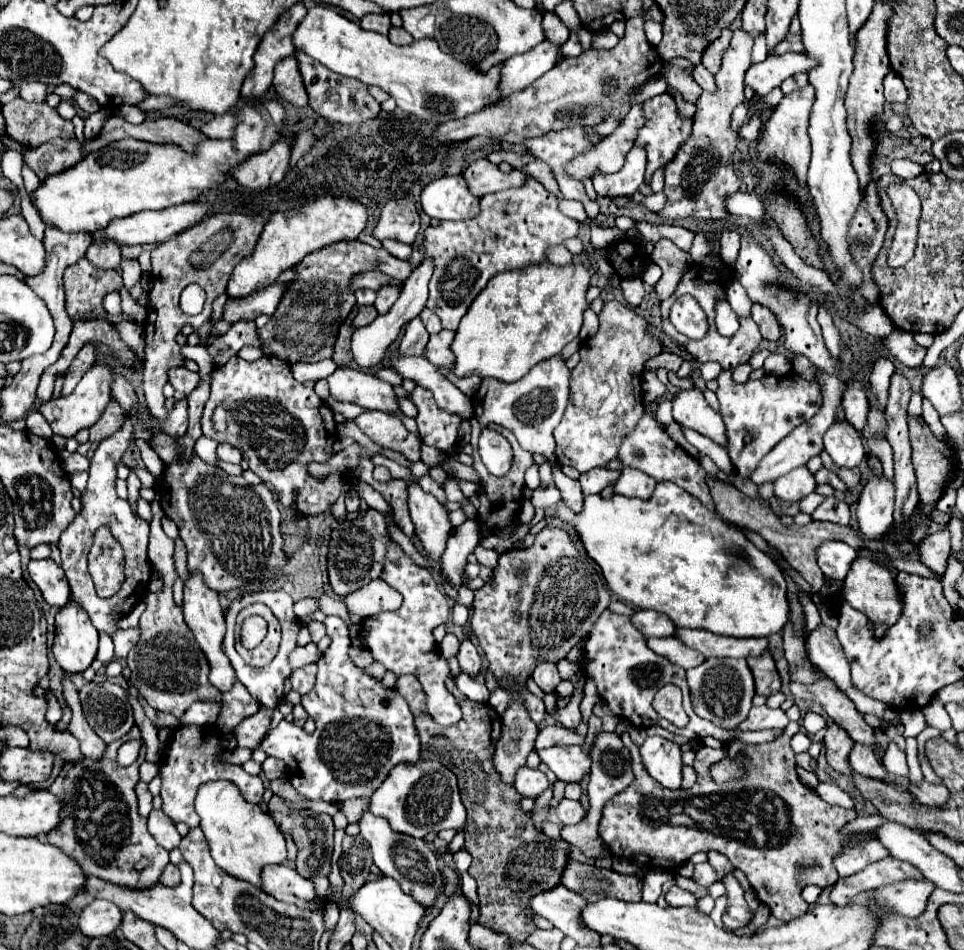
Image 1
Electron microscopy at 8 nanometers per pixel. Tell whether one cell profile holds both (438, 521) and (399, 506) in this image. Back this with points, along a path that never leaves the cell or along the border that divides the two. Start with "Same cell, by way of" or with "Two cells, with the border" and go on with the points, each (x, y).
Two cells, with the border (408, 481), (407, 502), (409, 505), (409, 514), (412, 523), (414, 524), (414, 529), (416, 535), (418, 536), (419, 542)

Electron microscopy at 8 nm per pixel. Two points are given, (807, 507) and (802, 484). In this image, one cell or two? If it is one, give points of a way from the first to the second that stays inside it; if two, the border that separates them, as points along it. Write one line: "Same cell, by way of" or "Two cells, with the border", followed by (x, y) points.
Two cells, with the border (799, 502), (804, 497), (806, 497), (806, 495), (809, 495), (810, 493), (813, 493), (815, 491)

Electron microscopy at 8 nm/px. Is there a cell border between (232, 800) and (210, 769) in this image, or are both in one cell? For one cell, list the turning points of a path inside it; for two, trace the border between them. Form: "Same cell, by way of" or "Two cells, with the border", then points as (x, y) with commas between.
Two cells, with the border (199, 826), (200, 818), (196, 813), (194, 801), (198, 787), (208, 781), (231, 781), (236, 787), (239, 787), (240, 793), (250, 803), (259, 804)

